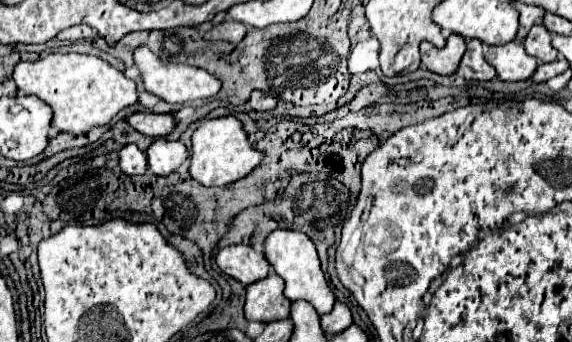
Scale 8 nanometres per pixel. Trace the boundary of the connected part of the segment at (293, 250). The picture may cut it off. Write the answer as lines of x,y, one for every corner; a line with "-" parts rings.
274,230
264,240
264,258
276,270
278,276
284,278
286,288
284,294
288,300
306,300
310,302
320,314
328,314
334,306
334,294
328,288
324,272
320,268
320,260
316,254
316,246
306,234
296,234
298,230

